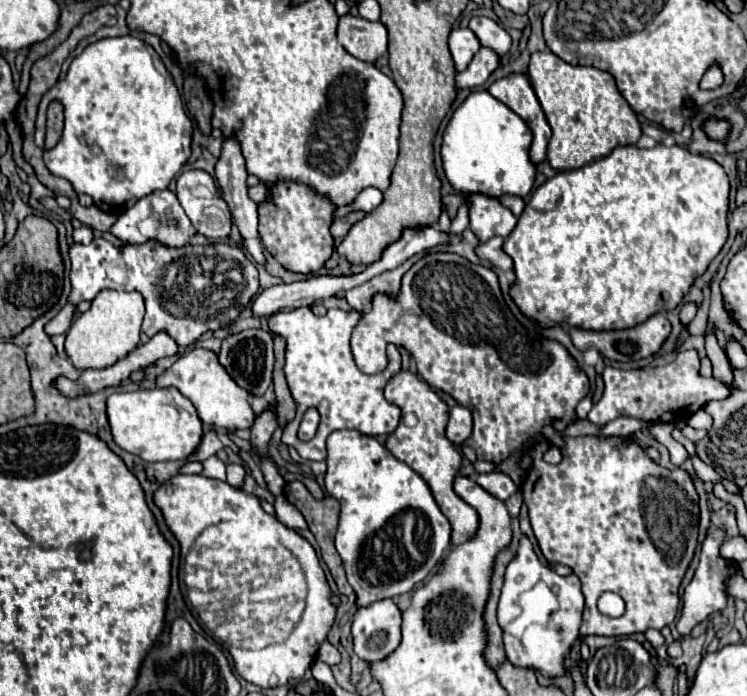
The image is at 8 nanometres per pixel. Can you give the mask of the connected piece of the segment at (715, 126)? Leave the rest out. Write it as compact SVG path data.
M715 116L707 118L701 126L701 130L711 138L711 140L725 140L729 130L731 130L731 124L727 120L719 120Z

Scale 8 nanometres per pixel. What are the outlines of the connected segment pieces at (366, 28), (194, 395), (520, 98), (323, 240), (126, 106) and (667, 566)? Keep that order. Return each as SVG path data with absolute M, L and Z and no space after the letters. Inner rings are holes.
M345 14L339 18L337 36L343 48L359 60L375 62L379 56L387 54L387 28L381 22Z
M193 348L187 354L183 354L171 368L167 368L161 376L155 378L155 386L157 388L165 388L165 386L175 386L183 396L187 396L193 406L199 412L199 418L205 424L211 426L221 426L227 430L233 428L251 428L253 426L253 410L247 402L249 392L239 388L231 376L225 372L225 368L217 362L217 354L213 354L211 350L205 348Z
M511 74L507 78L501 78L489 86L489 94L503 102L507 108L511 108L519 118L525 120L525 124L533 132L533 146L531 146L531 160L535 164L545 160L547 142L551 138L551 128L545 120L545 114L541 110L541 104L529 84L529 78L523 74Z
M279 180L269 186L269 198L259 204L259 234L267 252L289 272L315 274L333 254L333 236L329 228L337 206L315 188L299 182Z
M135 36L103 38L89 44L73 58L67 76L51 88L51 100L61 100L65 106L65 130L61 142L43 154L45 166L51 174L69 180L77 194L89 194L103 212L119 216L143 196L165 190L191 156L193 122L183 108L173 76L159 54Z
M595 436L563 438L563 442L565 446L559 448L563 460L559 464L547 464L543 460L543 454L551 448L545 440L533 442L529 450L523 450L523 454L531 454L533 466L527 474L527 490L521 492L547 562L569 566L583 584L585 610L581 618L581 636L629 636L645 632L647 628L661 630L669 626L677 618L679 584L693 560L699 536L699 498L693 488L693 478L683 468L661 468L637 442L595 442ZM605 590L625 600L627 612L621 618L609 618L597 610L597 598Z

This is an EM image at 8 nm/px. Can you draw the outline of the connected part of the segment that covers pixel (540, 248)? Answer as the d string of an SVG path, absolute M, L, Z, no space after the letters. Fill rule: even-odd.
M657 144L651 150L645 148L635 148L635 146L617 146L609 156L595 160L583 168L577 170L565 170L549 178L545 184L541 184L533 194L531 200L527 202L523 214L517 220L517 226L513 232L507 236L503 250L513 258L515 262L515 276L517 282L511 286L511 298L519 306L519 310L537 320L541 326L553 326L553 324L569 324L585 330L621 330L621 328L633 328L641 322L645 322L649 316L657 312L669 312L673 310L695 278L705 274L709 262L719 254L723 248L729 228L727 228L727 210L729 210L729 178L725 170L711 158L691 154L683 146L671 146L667 148L665 144Z

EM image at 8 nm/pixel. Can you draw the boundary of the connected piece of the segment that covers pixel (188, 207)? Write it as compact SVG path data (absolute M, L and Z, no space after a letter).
M187 170L177 178L177 198L185 210L185 214L189 216L193 228L213 240L219 238L227 238L231 234L231 212L227 202L223 202L223 198L219 196L219 190L213 182L213 178L203 172L203 170Z

